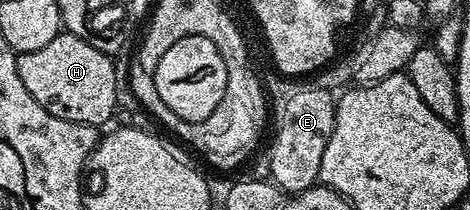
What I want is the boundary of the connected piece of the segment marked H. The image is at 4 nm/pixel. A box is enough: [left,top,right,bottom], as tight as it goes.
[17,30,116,126]

